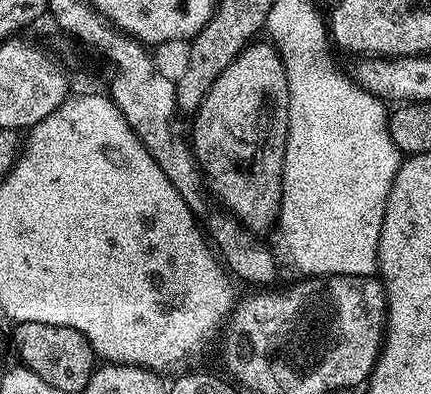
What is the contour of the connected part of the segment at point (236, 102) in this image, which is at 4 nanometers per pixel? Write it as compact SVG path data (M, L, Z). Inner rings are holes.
M250 43L245 46L240 55L234 59L227 67L227 71L223 71L223 75L219 75L219 79L215 79L215 83L211 83L211 91L207 91L207 95L203 99L200 109L197 110L193 121L193 137L191 136L191 148L193 156L197 158L197 167L203 178L204 188L222 205L226 214L232 215L250 234L261 235L257 233L265 233L269 228L278 224L281 215L281 196L283 195L283 167L285 166L285 144L289 138L289 75L285 71L285 62L281 59L281 54L277 52L272 44L257 45L258 43Z

